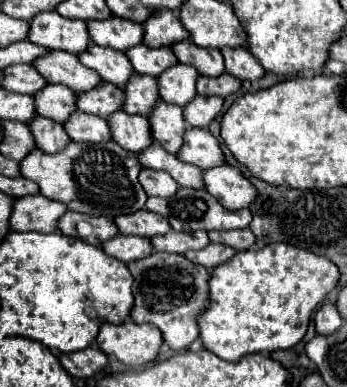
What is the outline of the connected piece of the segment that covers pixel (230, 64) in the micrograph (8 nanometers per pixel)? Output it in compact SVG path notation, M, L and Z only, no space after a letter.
M223 48L225 72L239 80L261 80L265 76L265 68L245 50L245 48Z

